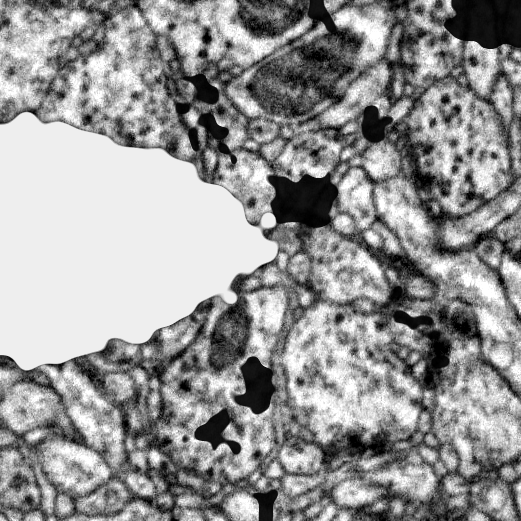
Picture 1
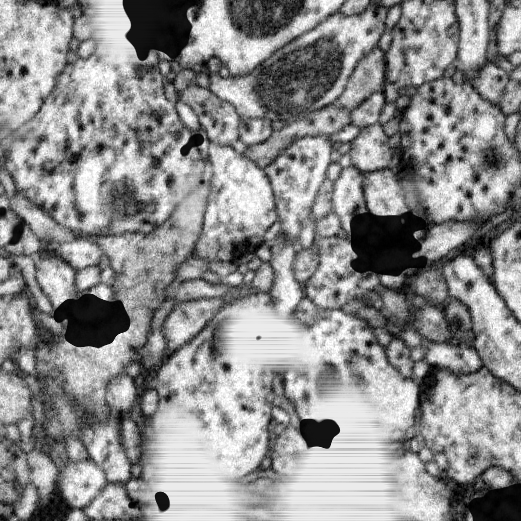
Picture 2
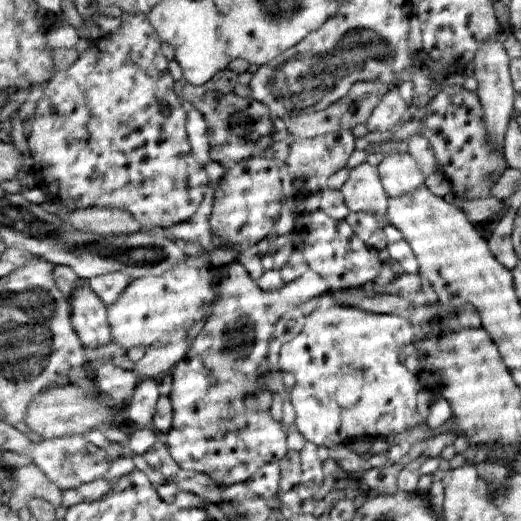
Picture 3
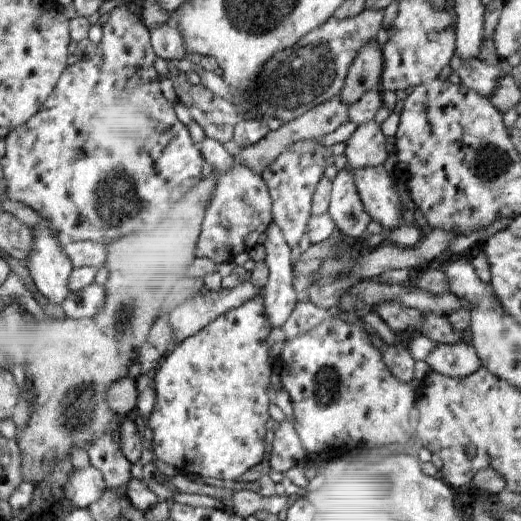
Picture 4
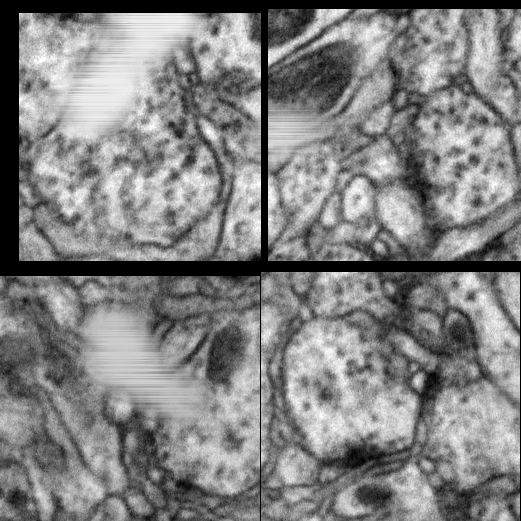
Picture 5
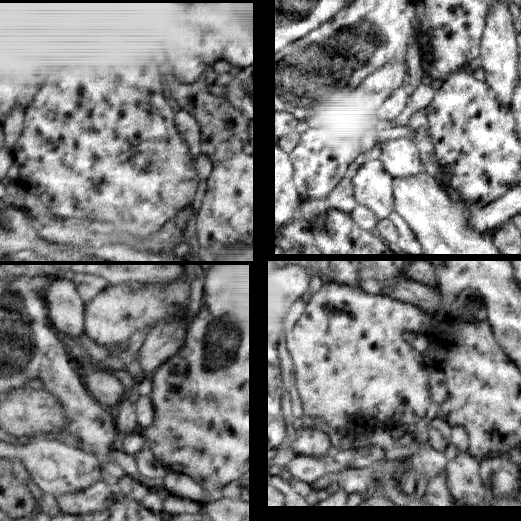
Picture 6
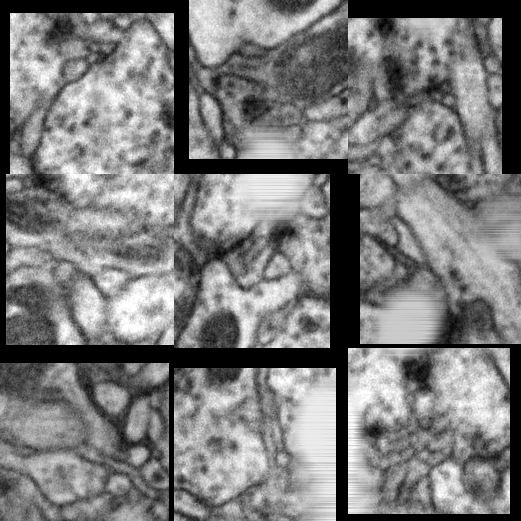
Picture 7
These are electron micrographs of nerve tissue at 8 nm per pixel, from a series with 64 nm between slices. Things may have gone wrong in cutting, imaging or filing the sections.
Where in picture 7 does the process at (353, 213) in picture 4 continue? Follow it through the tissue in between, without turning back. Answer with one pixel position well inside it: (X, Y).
(375, 189)

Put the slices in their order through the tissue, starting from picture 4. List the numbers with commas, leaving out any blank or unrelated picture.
4, 2, 5, 1, 6, 7, 3

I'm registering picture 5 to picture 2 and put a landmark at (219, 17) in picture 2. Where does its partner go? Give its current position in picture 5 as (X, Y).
(237, 30)

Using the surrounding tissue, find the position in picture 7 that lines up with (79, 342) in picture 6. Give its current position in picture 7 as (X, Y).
(96, 335)

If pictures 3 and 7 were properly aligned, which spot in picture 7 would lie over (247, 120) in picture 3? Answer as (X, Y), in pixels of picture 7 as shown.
(262, 105)

